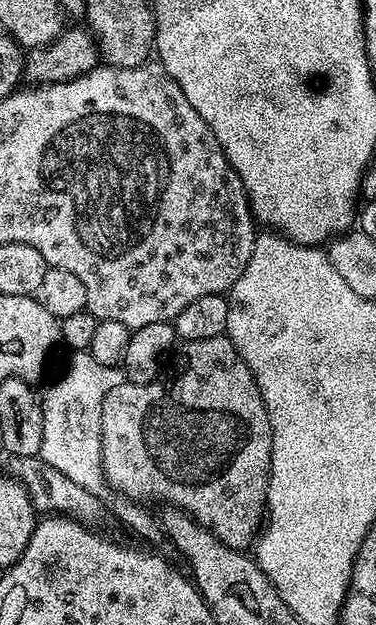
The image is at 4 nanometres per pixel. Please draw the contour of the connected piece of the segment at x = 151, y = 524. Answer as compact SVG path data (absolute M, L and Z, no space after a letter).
M75 351L70 354L71 362L63 373L63 378L48 391L42 394L41 404L44 419L44 434L38 456L43 458L49 467L61 471L77 487L85 487L89 495L96 497L103 504L104 510L111 513L127 528L132 529L140 542L151 547L164 544L163 528L144 504L116 493L103 473L103 436L101 435L101 411L105 403L105 395L113 391L113 387L122 385L125 374L120 366L105 367L105 363L97 363L89 351Z

